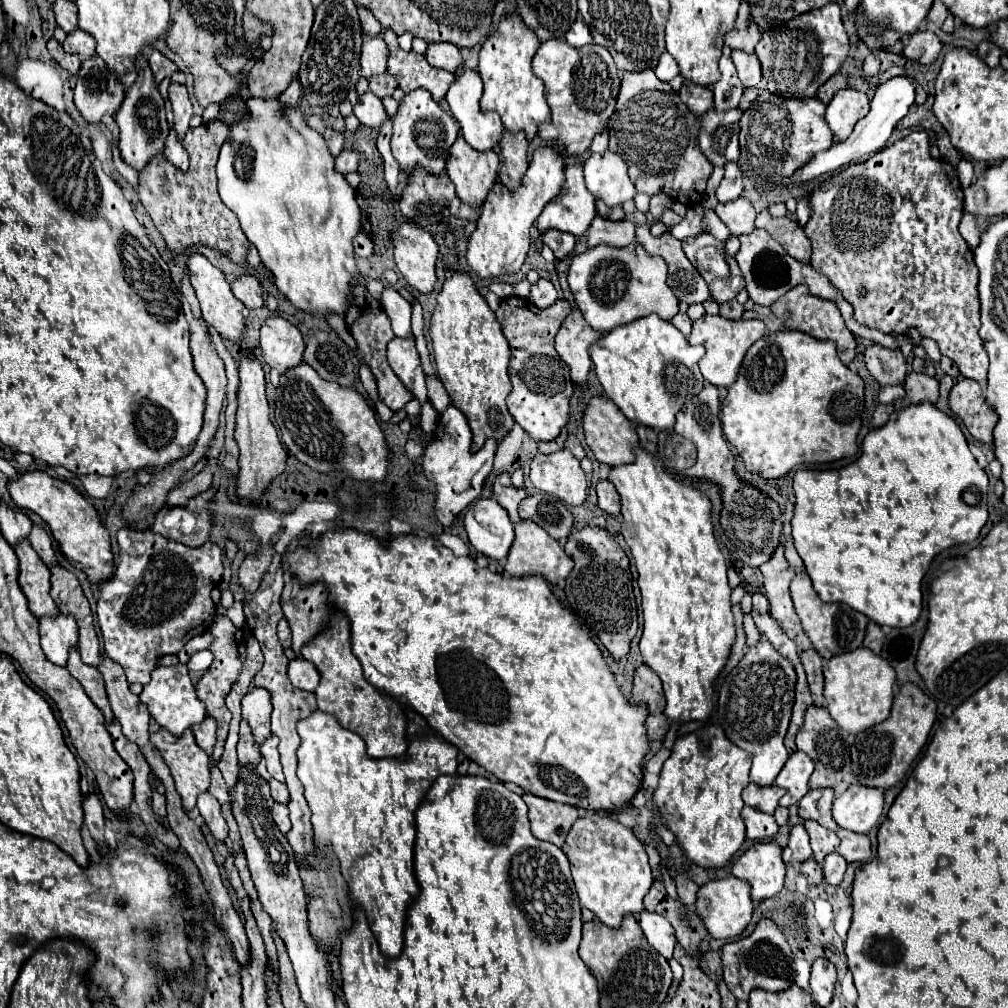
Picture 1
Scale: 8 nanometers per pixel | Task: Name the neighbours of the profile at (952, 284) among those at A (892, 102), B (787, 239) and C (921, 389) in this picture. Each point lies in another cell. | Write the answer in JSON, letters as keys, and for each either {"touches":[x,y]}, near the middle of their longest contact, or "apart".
{"A":{"touches":[858,161]},"B":{"touches":[810,243]},"C":"apart"}

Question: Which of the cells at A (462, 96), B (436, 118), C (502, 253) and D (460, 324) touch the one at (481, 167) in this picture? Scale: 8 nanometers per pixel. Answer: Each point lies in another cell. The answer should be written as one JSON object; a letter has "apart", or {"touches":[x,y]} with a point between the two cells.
{"A":{"touches":[472,147]},"B":{"touches":[448,153]},"C":{"touches":[489,192]},"D":"apart"}

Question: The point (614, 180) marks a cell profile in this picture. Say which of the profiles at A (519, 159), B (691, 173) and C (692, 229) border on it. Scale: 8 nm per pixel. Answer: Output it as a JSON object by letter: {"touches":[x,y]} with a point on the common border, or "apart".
{"A":"apart","B":{"touches":[626,168]},"C":"apart"}

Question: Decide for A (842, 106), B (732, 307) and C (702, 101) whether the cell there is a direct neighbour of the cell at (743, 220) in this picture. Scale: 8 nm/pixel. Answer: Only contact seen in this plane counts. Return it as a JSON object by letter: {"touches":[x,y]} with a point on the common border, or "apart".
{"A":"apart","B":"apart","C":"apart"}

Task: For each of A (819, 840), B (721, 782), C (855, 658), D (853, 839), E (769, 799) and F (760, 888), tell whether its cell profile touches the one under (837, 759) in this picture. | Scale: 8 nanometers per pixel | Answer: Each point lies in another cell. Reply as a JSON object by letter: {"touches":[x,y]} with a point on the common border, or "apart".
{"A":"apart","B":"apart","C":{"touches":[836,723]},"D":"apart","E":"apart","F":"apart"}

